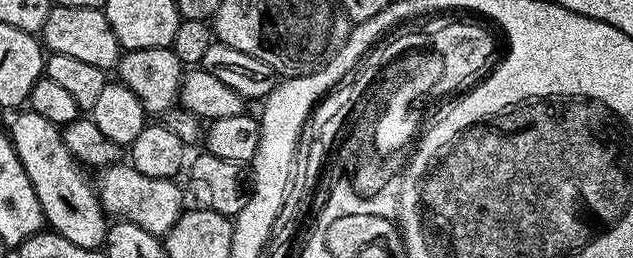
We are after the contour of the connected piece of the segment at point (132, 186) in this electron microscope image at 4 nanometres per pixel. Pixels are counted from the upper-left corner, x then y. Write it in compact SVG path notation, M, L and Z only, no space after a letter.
M127 161L104 167L98 175L97 190L104 212L133 225L141 225L141 229L149 233L165 237L185 210L183 191L175 179L145 177L145 173L141 173Z

